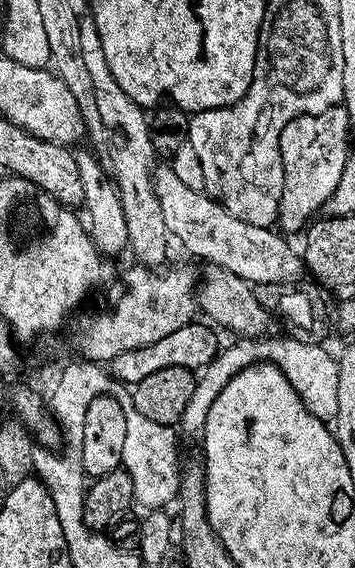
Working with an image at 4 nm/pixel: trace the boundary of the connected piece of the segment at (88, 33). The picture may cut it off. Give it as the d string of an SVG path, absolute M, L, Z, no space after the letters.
M85 16L78 24L80 50L83 51L84 66L94 85L96 106L101 117L111 120L114 127L125 133L125 147L117 154L111 166L111 177L117 184L119 200L123 204L123 216L127 216L127 236L129 250L137 257L136 261L148 268L161 268L166 265L165 253L169 250L171 235L167 224L163 224L163 212L159 208L159 196L155 185L155 147L151 133L151 122L146 111L123 88L119 88L111 68L107 68L107 56L103 56L103 44L99 40L99 28L95 28L92 17Z

